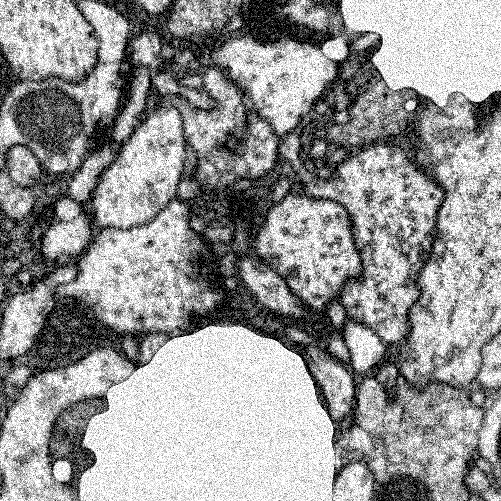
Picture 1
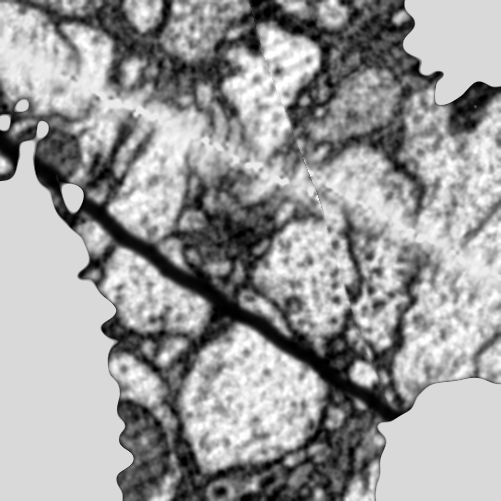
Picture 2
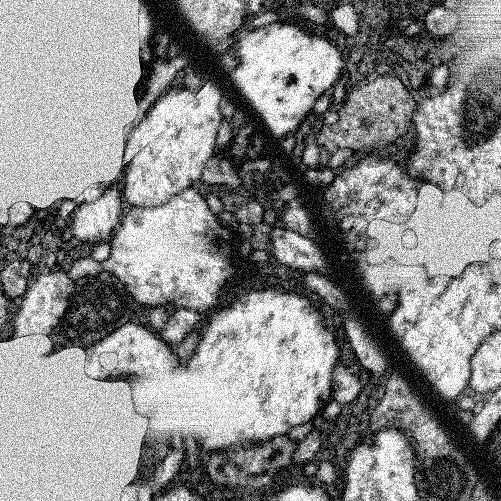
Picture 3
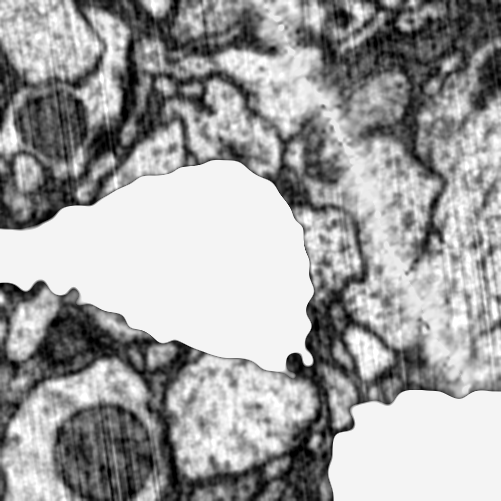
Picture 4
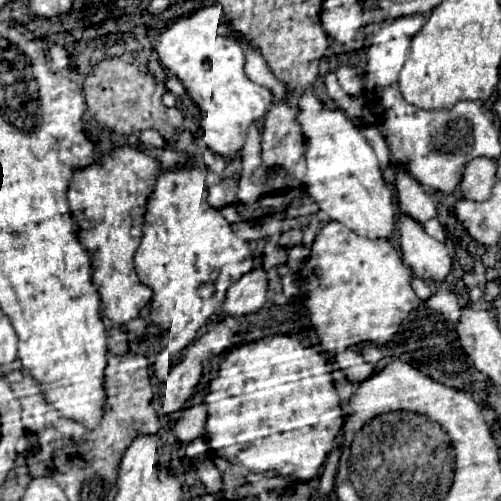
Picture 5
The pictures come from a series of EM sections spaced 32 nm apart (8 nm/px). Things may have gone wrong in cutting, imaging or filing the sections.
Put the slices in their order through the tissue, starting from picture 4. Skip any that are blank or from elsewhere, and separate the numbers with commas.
4, 1, 2, 3, 5

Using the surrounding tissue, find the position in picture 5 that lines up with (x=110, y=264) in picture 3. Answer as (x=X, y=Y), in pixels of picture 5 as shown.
(x=416, y=301)

